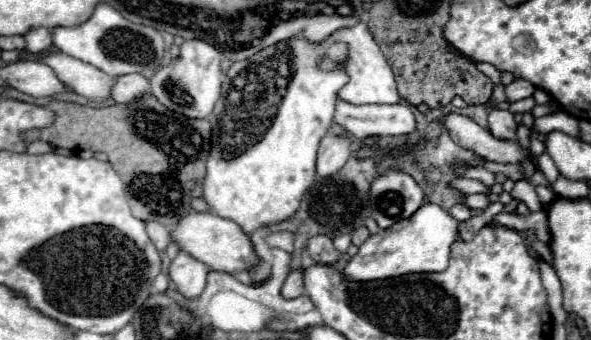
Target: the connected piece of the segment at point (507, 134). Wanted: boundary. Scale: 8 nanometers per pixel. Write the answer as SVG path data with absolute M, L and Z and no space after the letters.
M491 110L489 132L499 140L515 140L517 122L509 110Z

